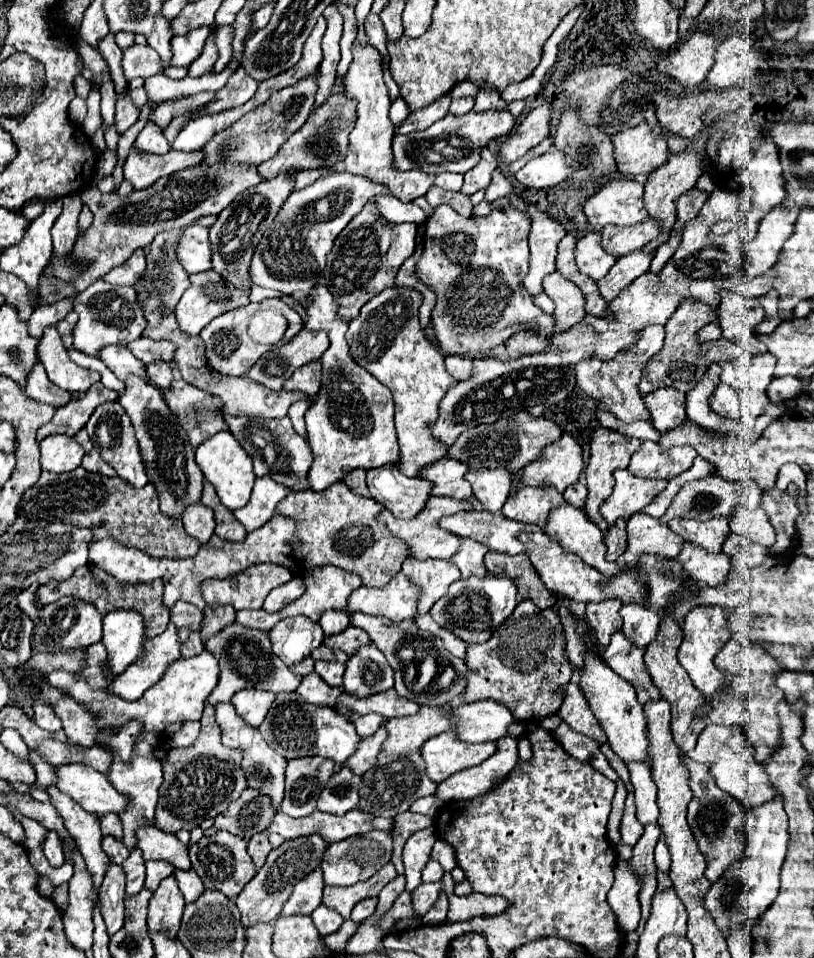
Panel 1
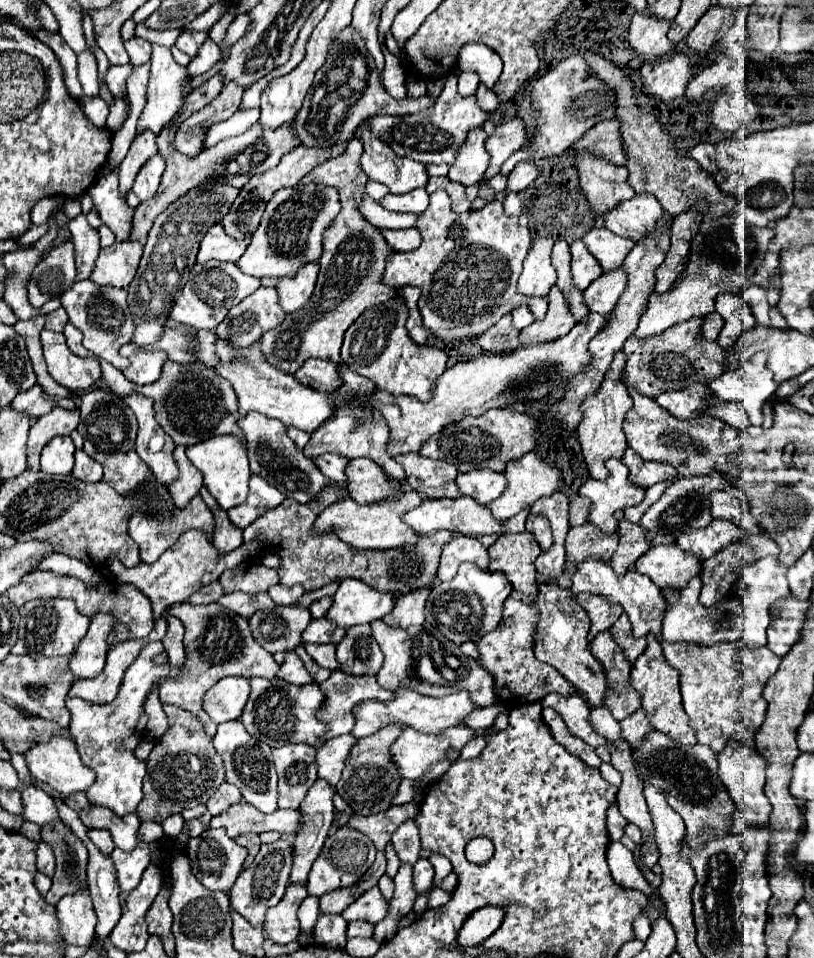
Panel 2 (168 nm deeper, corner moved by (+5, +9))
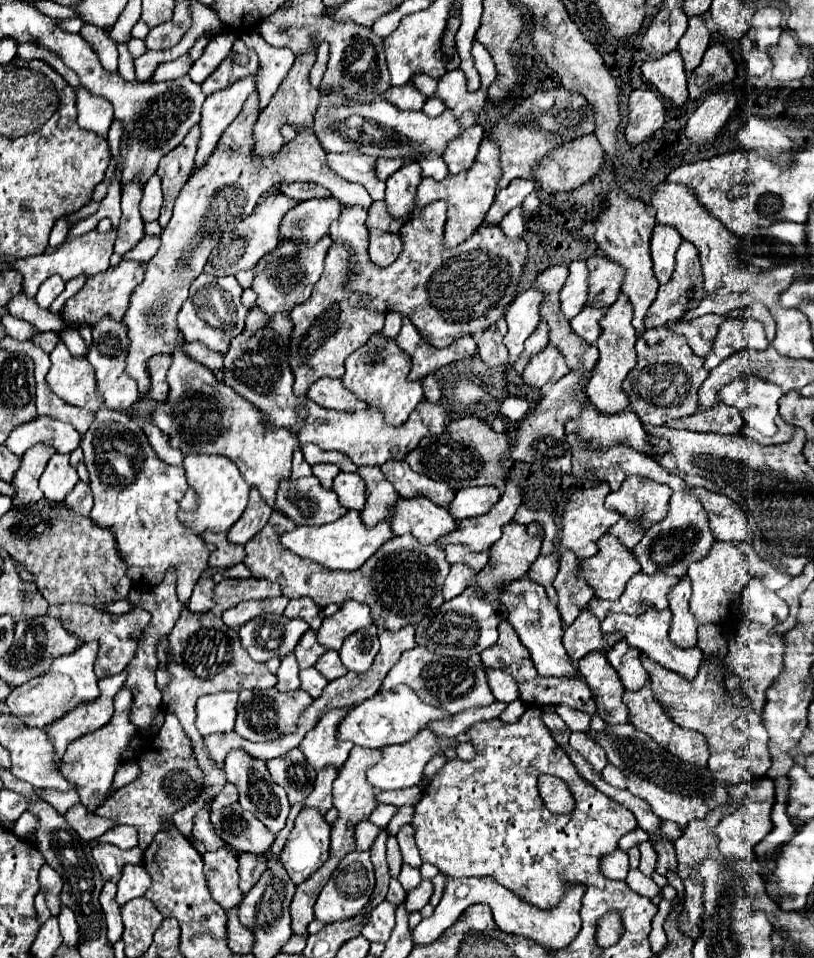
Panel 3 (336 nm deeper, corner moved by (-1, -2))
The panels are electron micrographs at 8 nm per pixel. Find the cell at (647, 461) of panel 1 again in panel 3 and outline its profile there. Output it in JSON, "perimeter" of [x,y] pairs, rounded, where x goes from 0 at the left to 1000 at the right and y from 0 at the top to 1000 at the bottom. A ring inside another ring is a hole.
{"perimeter":[[[771,497],[759,514],[744,518],[744,530],[759,534],[771,545],[786,545],[789,553],[818,541],[826,511],[816,505],[786,497]]]}

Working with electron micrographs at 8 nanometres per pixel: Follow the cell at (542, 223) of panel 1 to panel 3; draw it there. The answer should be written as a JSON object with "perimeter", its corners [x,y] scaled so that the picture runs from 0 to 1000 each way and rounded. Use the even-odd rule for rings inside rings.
{"perimeter":[[[656,301],[639,307],[622,326],[624,336],[624,349],[619,351],[619,361],[624,363],[624,378],[631,380],[641,365],[646,353],[658,344],[663,332],[661,332],[661,317],[666,315],[666,305],[656,305]]]}

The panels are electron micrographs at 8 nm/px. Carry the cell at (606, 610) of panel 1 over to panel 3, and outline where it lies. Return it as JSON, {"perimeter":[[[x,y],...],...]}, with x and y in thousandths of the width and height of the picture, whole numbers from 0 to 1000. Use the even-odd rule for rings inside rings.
{"perimeter":[[[715,637],[713,643],[693,658],[690,672],[700,685],[700,689],[710,691],[722,681],[740,681],[744,683],[757,670],[747,670],[744,662],[737,658],[737,649],[730,647],[730,641]]]}

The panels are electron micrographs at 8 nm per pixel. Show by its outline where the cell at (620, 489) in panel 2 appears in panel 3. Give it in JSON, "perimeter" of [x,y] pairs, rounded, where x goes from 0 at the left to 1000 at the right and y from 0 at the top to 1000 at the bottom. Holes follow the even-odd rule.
{"perimeter":[[[737,505],[732,509],[722,509],[722,511],[710,511],[700,518],[700,522],[693,528],[690,534],[690,555],[688,555],[688,572],[690,574],[700,574],[710,580],[710,585],[720,585],[725,580],[730,580],[732,566],[737,559],[744,557],[744,553],[759,545],[759,539],[754,539],[754,534],[742,530],[742,520],[749,514],[747,505]]]}

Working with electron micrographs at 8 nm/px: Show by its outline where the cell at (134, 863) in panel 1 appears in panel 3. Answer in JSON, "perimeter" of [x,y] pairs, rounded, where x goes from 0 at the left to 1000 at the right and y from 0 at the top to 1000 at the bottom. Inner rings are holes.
{"perimeter":[[[157,902],[150,910],[150,916],[145,921],[145,933],[143,933],[143,942],[147,946],[152,946],[157,939],[177,935],[177,931],[184,927],[184,912],[179,910],[179,906],[174,906],[174,902],[162,904]]]}

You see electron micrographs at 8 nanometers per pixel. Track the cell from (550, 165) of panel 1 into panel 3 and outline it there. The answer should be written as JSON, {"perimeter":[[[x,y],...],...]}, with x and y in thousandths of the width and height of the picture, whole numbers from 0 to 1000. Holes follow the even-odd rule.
{"perimeter":[[[629,188],[629,190],[624,192],[624,196],[609,200],[607,213],[602,215],[602,219],[600,219],[600,223],[595,225],[595,232],[592,232],[592,234],[597,234],[597,236],[612,234],[629,217],[641,215],[644,207],[646,207],[656,196],[658,196],[656,188]]]}

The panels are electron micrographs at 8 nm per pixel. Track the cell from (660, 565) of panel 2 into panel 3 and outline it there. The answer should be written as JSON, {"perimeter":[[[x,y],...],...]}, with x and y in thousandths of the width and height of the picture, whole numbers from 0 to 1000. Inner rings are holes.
{"perimeter":[[[784,597],[769,610],[769,616],[764,618],[764,622],[759,626],[754,626],[754,628],[725,626],[720,630],[720,635],[735,647],[742,647],[744,641],[754,641],[754,639],[764,639],[764,641],[771,641],[771,643],[784,643],[789,639],[791,630],[799,630],[808,637],[816,637],[816,635],[821,635],[818,618],[830,608],[833,608],[830,601],[823,601],[823,599],[816,599],[816,597],[803,597],[801,601],[794,601],[794,599]]]}

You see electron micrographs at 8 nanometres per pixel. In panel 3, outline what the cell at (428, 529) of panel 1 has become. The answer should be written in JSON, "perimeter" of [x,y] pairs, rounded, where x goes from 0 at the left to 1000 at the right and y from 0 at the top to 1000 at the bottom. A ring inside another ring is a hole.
{"perimeter":[[[428,532],[425,539],[415,541],[410,547],[398,547],[396,551],[366,549],[356,555],[349,555],[344,559],[344,566],[349,572],[361,576],[364,580],[388,585],[405,595],[440,595],[479,562],[484,562],[484,557],[479,555],[479,547],[474,543],[469,547],[462,547],[459,551],[450,551],[445,549],[440,534]]]}

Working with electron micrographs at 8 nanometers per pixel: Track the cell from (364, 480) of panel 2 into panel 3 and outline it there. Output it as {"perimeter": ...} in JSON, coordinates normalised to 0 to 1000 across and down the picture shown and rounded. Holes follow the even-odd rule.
{"perimeter":[[[418,493],[410,499],[408,511],[415,516],[415,524],[428,530],[428,532],[445,532],[445,526],[450,524],[450,516],[447,516],[447,505],[445,499],[440,495],[425,495]]]}

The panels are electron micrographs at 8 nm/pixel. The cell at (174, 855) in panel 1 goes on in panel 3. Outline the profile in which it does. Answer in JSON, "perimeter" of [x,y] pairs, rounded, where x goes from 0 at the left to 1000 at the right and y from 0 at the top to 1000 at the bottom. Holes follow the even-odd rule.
{"perimeter":[[[91,839],[81,850],[81,858],[96,868],[96,873],[101,873],[101,877],[106,879],[113,879],[118,877],[120,873],[125,873],[130,866],[140,864],[143,860],[130,856],[130,854],[123,854],[118,852],[115,848],[108,848],[106,841],[101,839]]]}

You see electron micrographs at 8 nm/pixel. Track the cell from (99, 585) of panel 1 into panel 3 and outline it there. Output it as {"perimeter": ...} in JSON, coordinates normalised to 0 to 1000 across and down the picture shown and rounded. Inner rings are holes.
{"perimeter":[[[79,630],[74,633],[74,643],[79,645],[81,658],[91,662],[98,672],[103,670],[120,670],[120,689],[115,691],[115,701],[120,708],[130,708],[138,704],[145,704],[155,697],[155,693],[165,687],[165,676],[170,674],[170,664],[174,664],[174,656],[184,649],[184,641],[177,635],[165,635],[157,641],[140,643],[133,639],[120,639],[118,635],[111,635],[106,630]]]}

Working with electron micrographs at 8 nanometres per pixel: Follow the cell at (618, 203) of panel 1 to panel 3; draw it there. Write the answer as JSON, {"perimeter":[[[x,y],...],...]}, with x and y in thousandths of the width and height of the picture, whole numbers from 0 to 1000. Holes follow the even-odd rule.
{"perimeter":[[[806,234],[801,242],[801,273],[803,273],[803,288],[811,296],[823,294],[828,284],[828,267],[833,257],[838,255],[838,246],[823,236]]]}

